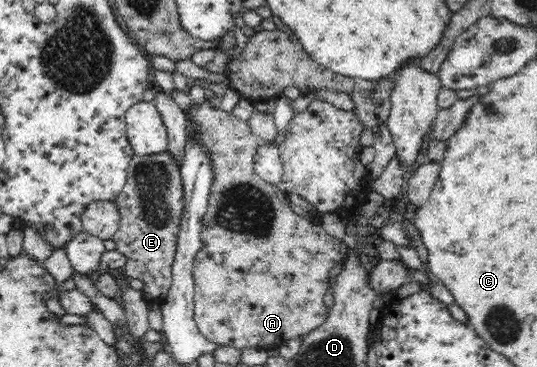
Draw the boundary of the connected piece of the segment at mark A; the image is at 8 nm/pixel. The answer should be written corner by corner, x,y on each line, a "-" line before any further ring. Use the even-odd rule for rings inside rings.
205,101
199,107
191,109
193,120
199,124
201,130
201,142
211,150
213,158
213,168
215,168
215,181
211,187
211,197
207,213
203,217
203,229
201,231
202,248
197,253
195,264
193,266
194,278
194,320
198,326
199,332
211,343
219,346
230,346
243,350
245,348
275,349
283,346
287,341
298,341
307,333
311,333
322,325
327,319
328,313
325,306
325,294
328,291
329,272
342,261
341,240
337,240
328,232
323,230
320,225
315,225
310,220
310,216
299,216
289,208
290,200
288,196
281,192
276,185
267,183
262,177
256,174
254,170
254,155
257,153
257,147
263,142
257,134
253,133
247,120
235,117
231,112
225,112
221,109
215,110

